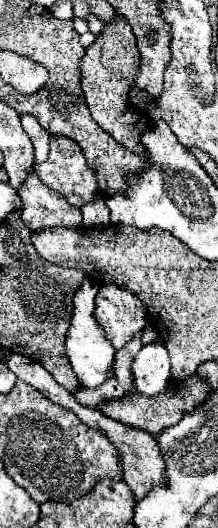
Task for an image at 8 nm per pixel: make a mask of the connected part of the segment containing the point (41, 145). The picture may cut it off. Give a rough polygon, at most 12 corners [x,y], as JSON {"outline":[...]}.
{"outline":[[31,114],[21,116],[35,146],[35,164],[47,160],[49,132]]}

